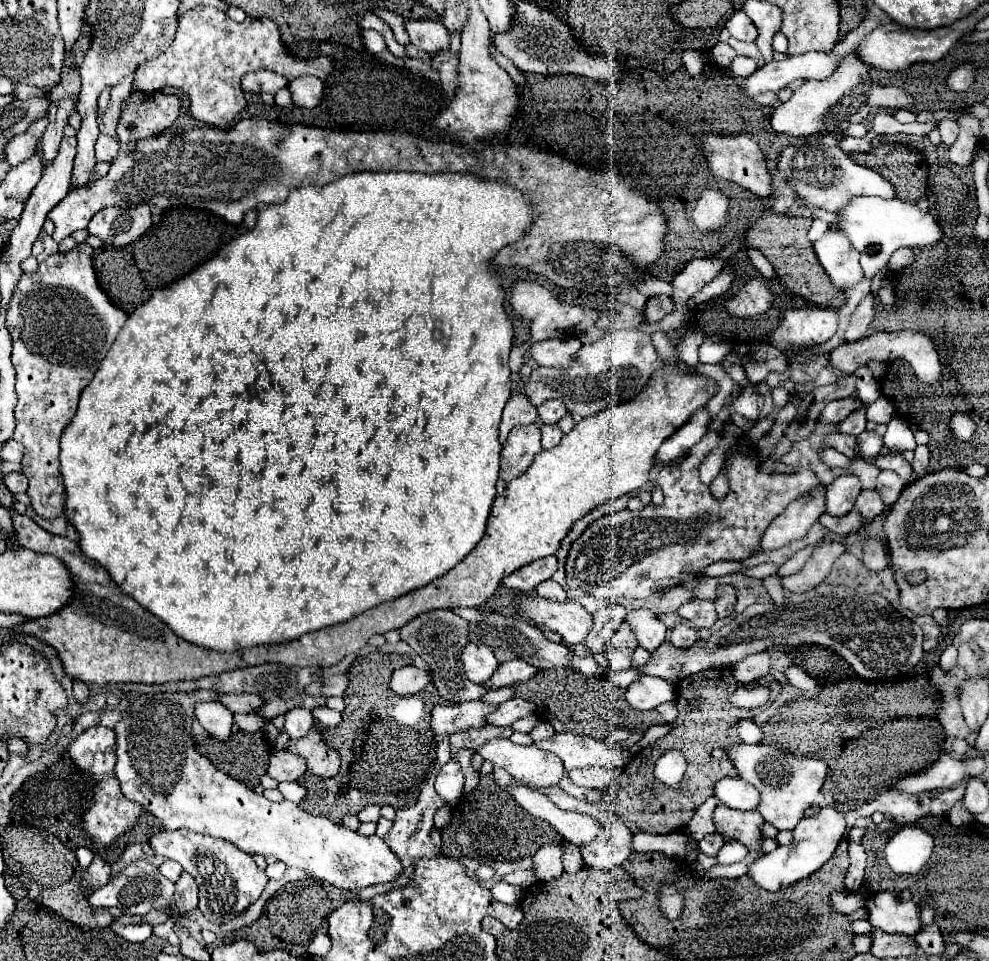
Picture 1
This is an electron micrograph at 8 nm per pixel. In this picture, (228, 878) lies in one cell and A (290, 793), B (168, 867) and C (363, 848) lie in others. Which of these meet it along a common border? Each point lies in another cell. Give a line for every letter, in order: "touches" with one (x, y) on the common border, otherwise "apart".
A: apart
B: touches (176, 862)
C: touches (212, 836)

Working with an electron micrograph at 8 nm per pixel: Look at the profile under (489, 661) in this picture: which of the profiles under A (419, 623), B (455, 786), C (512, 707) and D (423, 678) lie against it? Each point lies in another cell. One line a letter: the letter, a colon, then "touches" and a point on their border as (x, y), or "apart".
A: touches (463, 668)
B: apart
C: apart
D: apart

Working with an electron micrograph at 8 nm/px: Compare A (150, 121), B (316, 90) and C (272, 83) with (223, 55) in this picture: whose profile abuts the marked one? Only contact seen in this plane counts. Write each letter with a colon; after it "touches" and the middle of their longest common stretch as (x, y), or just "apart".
A: touches (147, 92)
B: touches (308, 74)
C: touches (262, 69)

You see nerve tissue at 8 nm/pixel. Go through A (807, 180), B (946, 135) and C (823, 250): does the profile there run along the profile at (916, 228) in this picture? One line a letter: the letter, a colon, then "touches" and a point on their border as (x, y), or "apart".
A: touches (866, 196)
B: apart
C: touches (852, 246)

